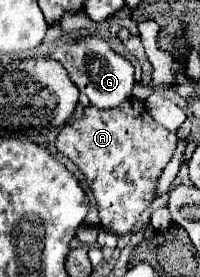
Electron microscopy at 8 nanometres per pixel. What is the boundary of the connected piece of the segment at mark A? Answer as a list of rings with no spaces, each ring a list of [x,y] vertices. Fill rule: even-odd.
[[[127,99],[113,109],[87,107],[83,117],[67,123],[57,135],[57,151],[71,159],[93,189],[101,225],[113,233],[129,233],[137,217],[151,205],[155,179],[171,159],[177,135],[163,129],[147,113],[143,101]]]

